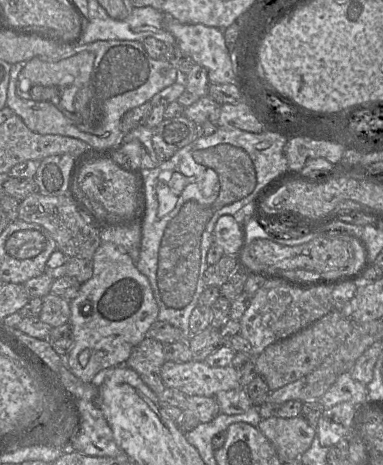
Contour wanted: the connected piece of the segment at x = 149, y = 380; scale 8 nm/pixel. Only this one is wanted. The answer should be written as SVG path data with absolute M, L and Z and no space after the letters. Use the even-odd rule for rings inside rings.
M146 337L131 352L125 365L138 373L143 382L156 394L165 390L160 376L161 367L166 362L164 344Z

